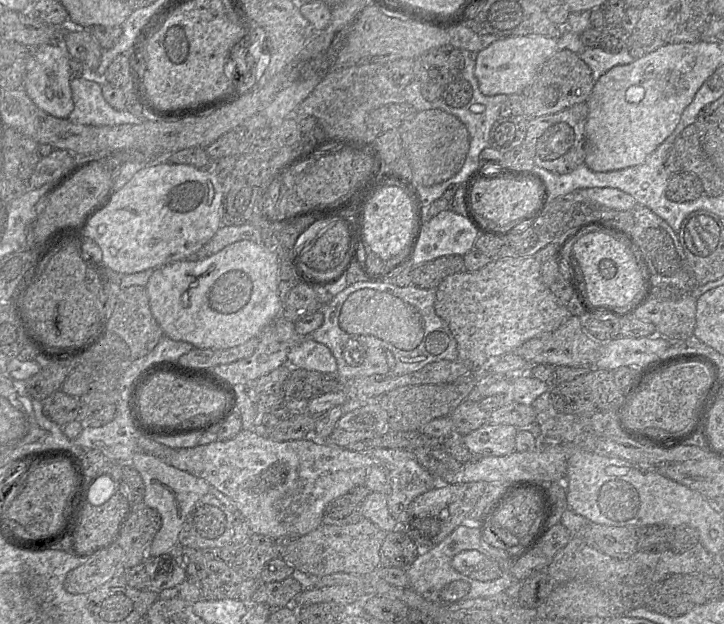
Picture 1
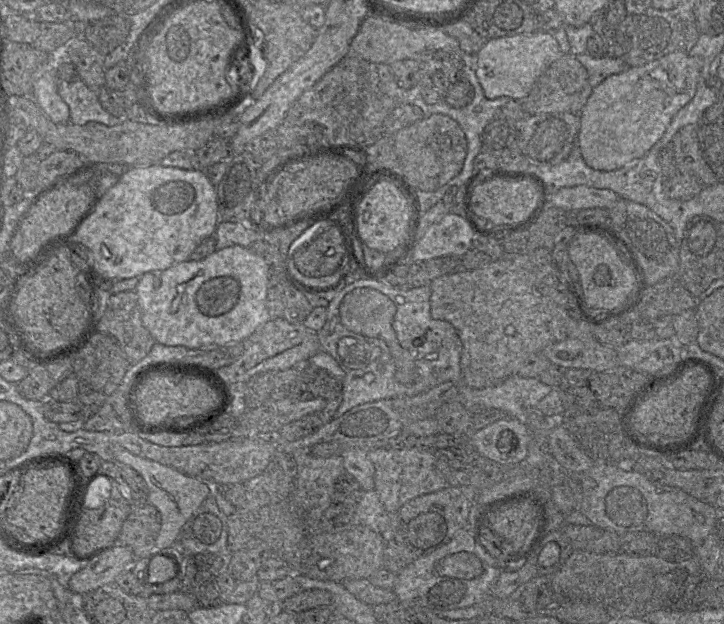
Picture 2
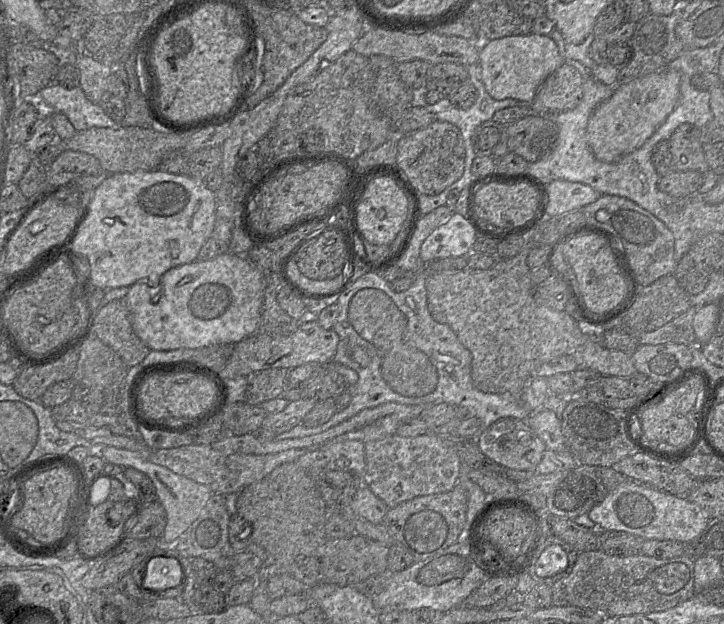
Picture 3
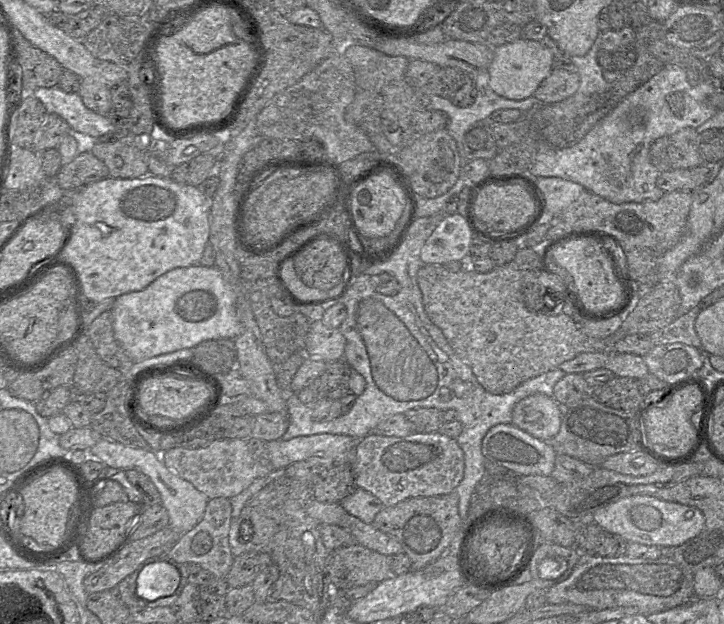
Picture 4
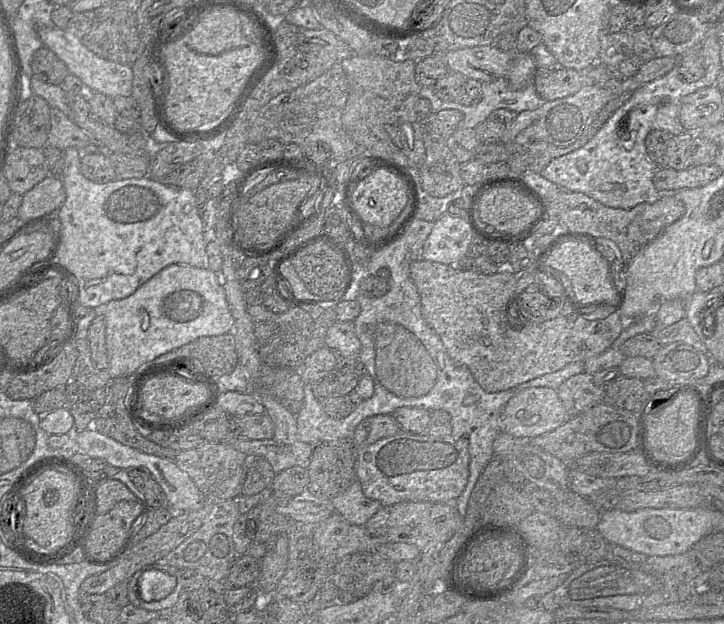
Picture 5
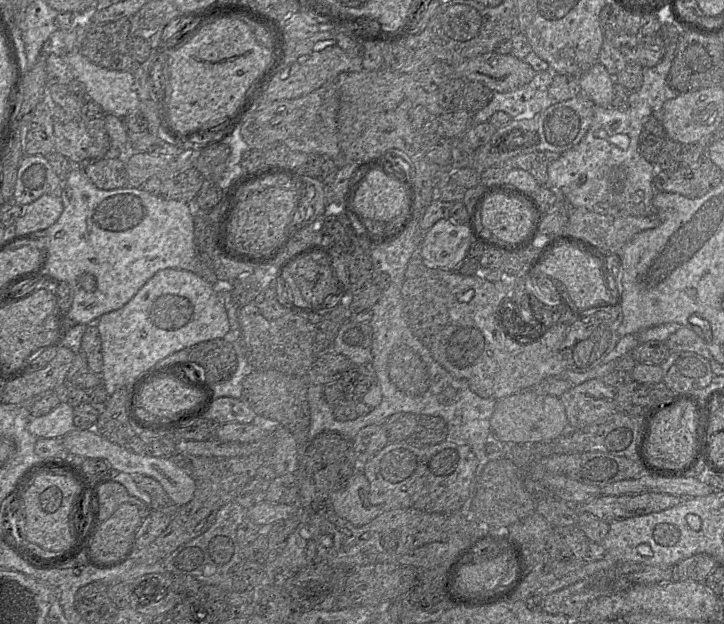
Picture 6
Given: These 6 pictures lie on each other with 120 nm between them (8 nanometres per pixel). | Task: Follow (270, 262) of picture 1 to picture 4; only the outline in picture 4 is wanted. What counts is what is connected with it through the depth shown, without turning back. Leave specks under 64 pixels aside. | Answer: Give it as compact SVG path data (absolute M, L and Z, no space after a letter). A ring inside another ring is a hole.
M198 264L172 269L146 288L116 297L110 311L114 337L132 361L190 348L204 340L235 339L242 333L242 324L237 316L237 289L224 279L215 266Z

